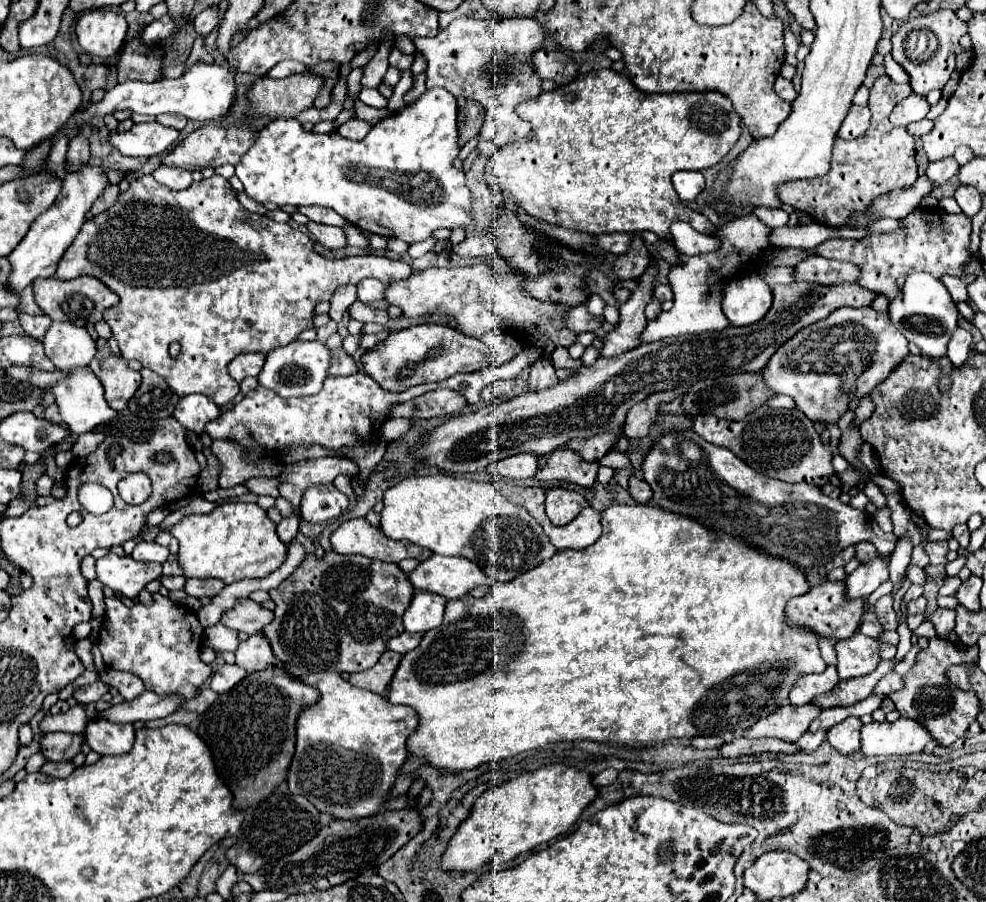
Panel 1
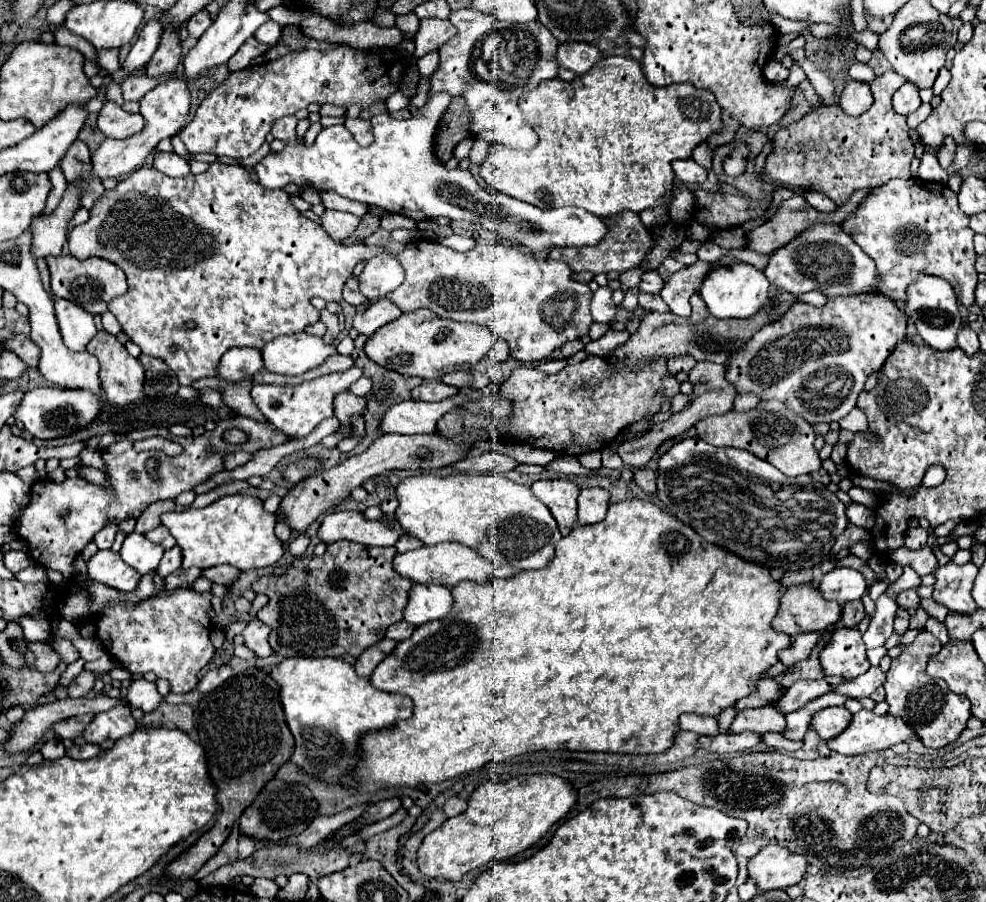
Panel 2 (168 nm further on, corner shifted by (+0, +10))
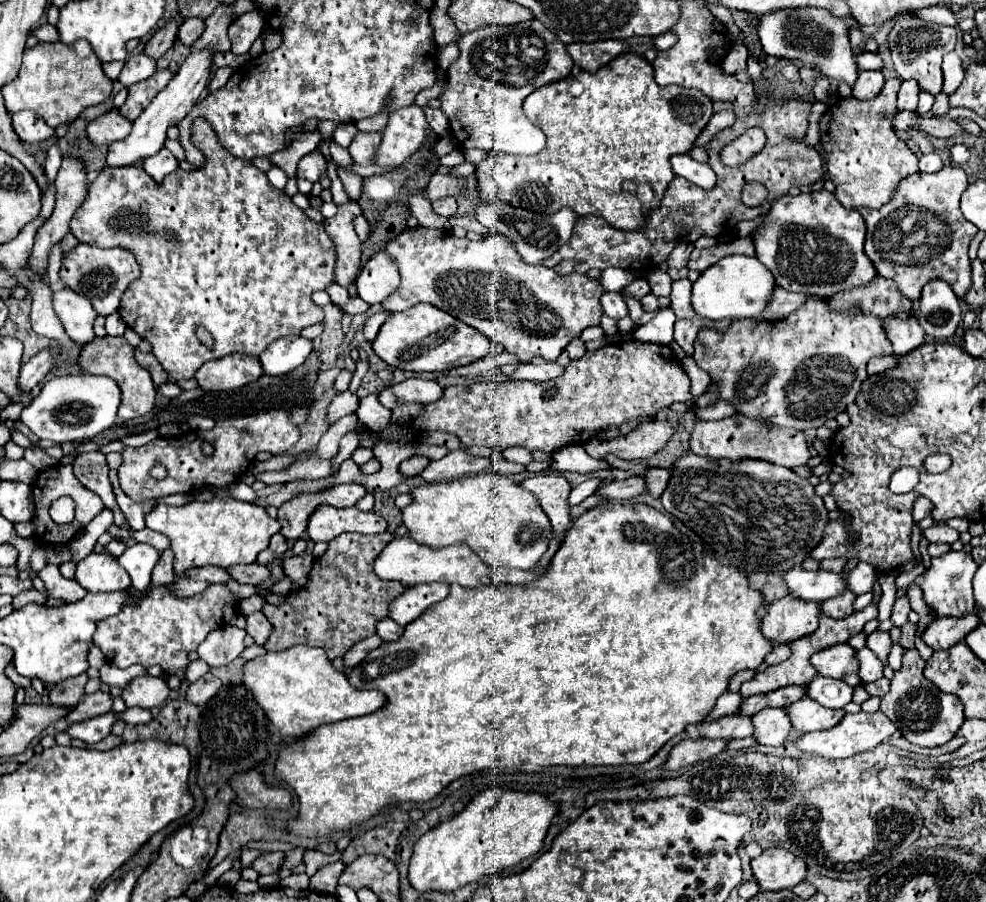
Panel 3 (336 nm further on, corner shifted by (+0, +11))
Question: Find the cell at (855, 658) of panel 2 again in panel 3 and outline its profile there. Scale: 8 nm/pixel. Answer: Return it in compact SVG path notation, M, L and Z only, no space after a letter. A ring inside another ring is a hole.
M839 643L833 647L821 649L821 651L813 653L809 661L817 669L817 673L823 677L845 681L851 687L861 683L859 675L857 675L859 661L855 659L855 649L849 647L847 643Z

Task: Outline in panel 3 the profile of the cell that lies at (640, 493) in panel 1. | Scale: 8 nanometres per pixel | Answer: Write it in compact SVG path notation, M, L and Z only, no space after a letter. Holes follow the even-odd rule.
M651 467L651 469L647 469L643 475L645 475L645 479L647 479L647 491L649 491L649 495L661 497L663 491L665 491L665 487L667 487L667 481L669 481L669 475L671 475L671 473L669 473L667 469Z

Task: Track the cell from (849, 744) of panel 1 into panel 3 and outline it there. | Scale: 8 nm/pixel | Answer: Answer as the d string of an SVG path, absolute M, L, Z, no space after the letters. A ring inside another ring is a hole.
M803 697L797 703L787 707L787 715L789 715L795 731L809 733L809 731L831 729L833 725L837 725L837 721L843 719L845 711L843 709L829 709L809 697Z

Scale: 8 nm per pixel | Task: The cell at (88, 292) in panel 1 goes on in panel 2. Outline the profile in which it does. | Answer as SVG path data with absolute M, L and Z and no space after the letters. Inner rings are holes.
M69 254L61 256L47 256L47 266L51 274L51 294L55 298L63 298L69 302L75 302L77 306L85 308L91 314L103 314L107 310L107 302L115 296L121 296L127 292L125 274L115 264L101 260L101 258L87 258L77 260Z

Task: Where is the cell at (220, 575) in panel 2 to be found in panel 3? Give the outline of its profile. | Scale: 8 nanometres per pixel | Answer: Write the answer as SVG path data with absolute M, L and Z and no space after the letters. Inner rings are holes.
M259 563L231 567L229 573L231 573L231 577L235 581L239 581L239 583L251 583L251 585L259 585L259 583L263 583L263 581L267 581L271 577L271 571L267 569L267 565L259 565Z

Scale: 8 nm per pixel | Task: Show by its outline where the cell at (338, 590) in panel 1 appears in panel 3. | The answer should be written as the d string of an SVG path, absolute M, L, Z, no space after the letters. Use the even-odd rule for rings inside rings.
M389 531L379 535L343 533L329 543L323 557L315 559L309 583L297 593L289 593L283 605L265 605L263 613L273 623L273 633L265 643L267 651L305 643L325 649L327 657L343 657L349 647L375 633L377 621L389 615L389 605L405 587L397 581L381 581L373 571L373 559L393 539Z

